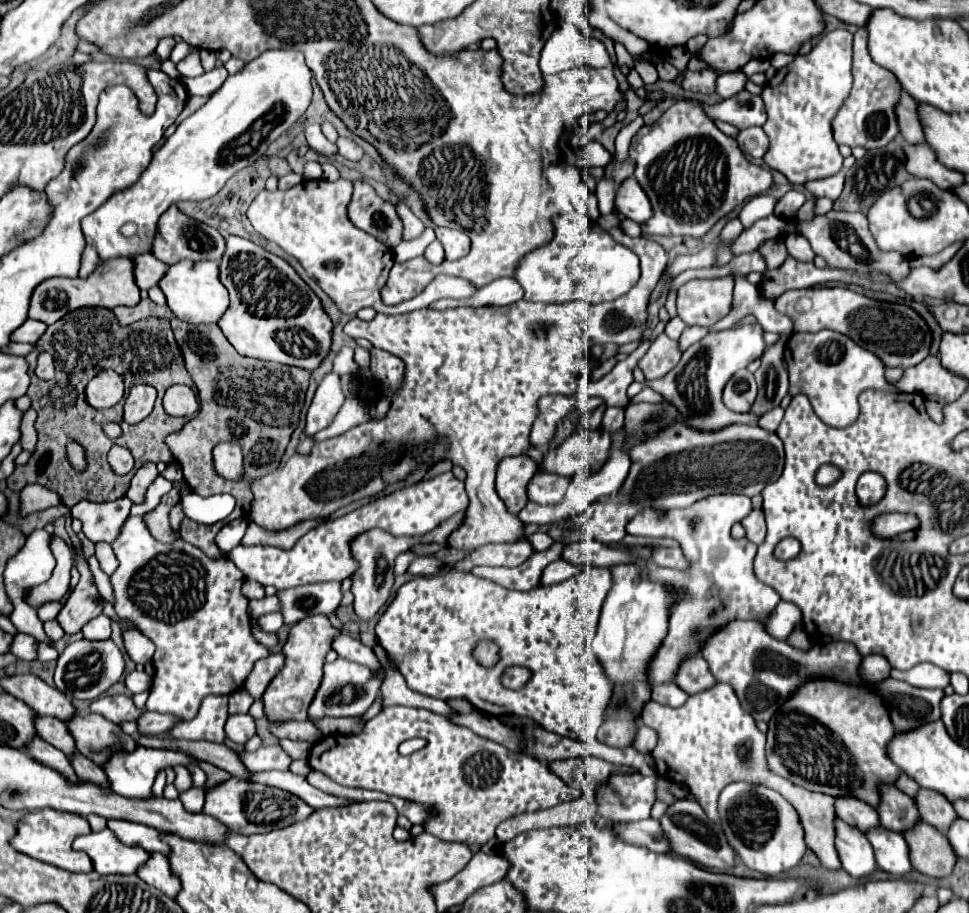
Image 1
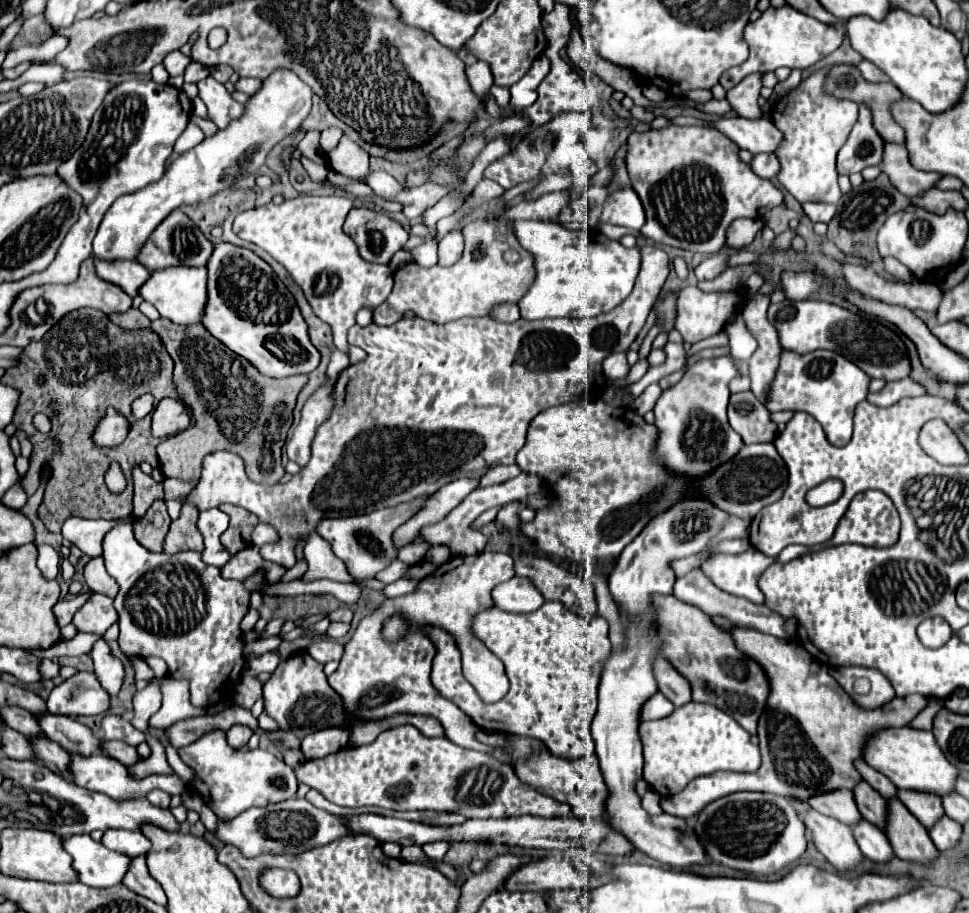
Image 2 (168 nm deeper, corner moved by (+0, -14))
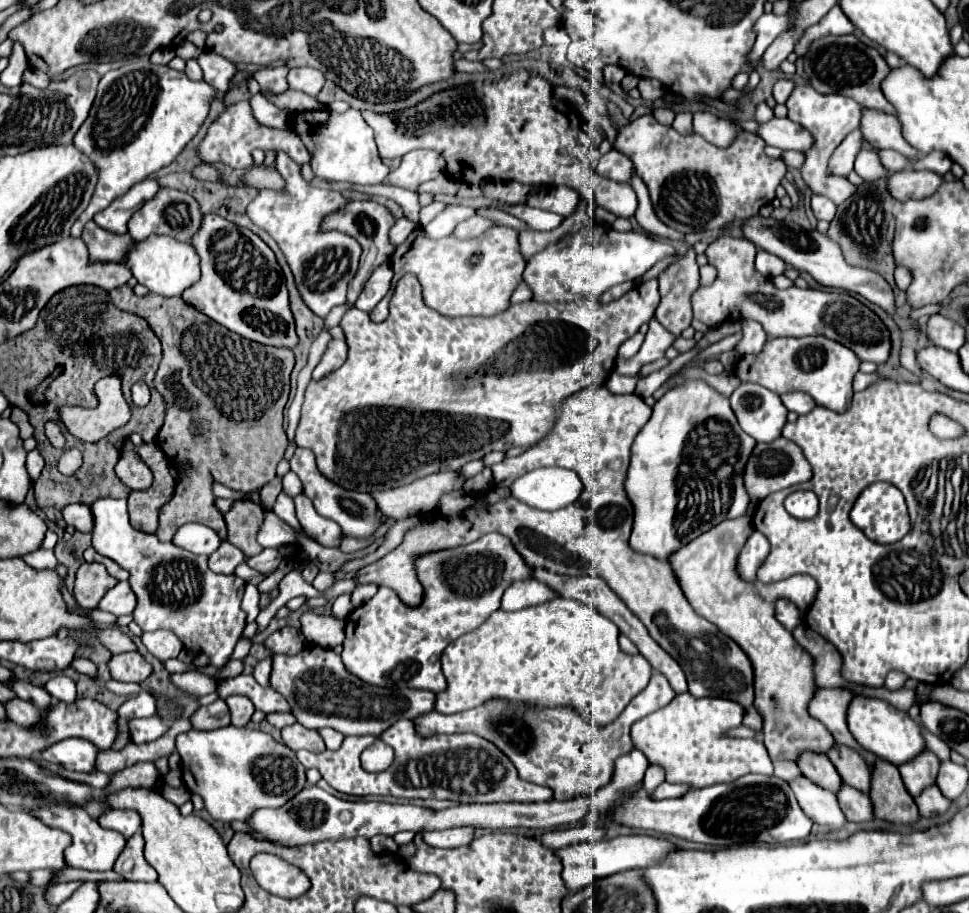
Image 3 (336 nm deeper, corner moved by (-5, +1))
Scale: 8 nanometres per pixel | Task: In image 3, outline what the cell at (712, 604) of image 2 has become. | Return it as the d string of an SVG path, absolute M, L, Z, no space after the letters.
M777 600L775 603L775 616L787 630L793 630L801 622L799 608L793 602L787 602L787 600Z

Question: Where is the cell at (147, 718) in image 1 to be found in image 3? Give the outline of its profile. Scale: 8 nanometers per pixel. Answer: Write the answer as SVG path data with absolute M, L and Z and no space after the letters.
M219 698L217 702L209 704L209 706L201 706L193 716L191 716L191 724L195 730L217 730L223 726L229 726L229 708L227 704Z

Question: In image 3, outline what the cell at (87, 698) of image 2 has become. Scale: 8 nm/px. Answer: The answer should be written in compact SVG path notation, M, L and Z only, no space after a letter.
M53 676L43 688L51 694L51 698L63 700L63 702L73 702L77 696L75 682L69 676Z

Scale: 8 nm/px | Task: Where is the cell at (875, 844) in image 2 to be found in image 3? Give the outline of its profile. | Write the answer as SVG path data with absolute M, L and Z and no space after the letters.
M843 784L837 792L837 802L839 802L839 808L843 810L845 818L851 822L865 822L865 820L873 818L869 796L857 788Z

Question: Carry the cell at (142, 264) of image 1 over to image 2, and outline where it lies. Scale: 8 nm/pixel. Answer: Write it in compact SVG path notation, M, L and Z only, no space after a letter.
M94 259L98 275L106 279L108 283L116 283L122 287L130 297L136 297L140 287L150 279L150 271L142 267L138 261L118 261L118 263L102 263L100 259Z

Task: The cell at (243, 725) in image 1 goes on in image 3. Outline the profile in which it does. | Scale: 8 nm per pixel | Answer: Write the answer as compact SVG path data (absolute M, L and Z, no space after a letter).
M239 694L237 696L227 696L225 704L229 706L233 726L245 726L255 712L255 708L253 708L253 704L247 696L239 696Z

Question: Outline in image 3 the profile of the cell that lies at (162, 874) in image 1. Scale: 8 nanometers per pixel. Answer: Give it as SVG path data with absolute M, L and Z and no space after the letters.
M137 832L127 840L127 846L119 854L113 864L113 870L121 874L125 880L139 880L139 882L155 882L159 876L147 864L143 856L143 836Z

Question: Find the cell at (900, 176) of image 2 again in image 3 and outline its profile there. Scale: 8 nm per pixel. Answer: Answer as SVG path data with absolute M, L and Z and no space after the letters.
M863 108L859 128L861 128L863 138L865 138L875 150L891 148L891 150L897 150L897 152L909 156L911 162L919 158L919 154L915 154L915 148L911 148L911 146L905 142L903 134L901 134L901 124L899 124L897 116L885 114L885 112L879 112L879 110Z

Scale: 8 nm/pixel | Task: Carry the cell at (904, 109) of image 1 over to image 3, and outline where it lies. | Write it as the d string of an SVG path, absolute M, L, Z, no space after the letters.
M853 34L823 36L819 40L813 40L807 54L803 56L803 70L809 78L809 84L821 94L831 94L831 92L843 94L843 96L853 98L863 108L873 108L873 110L881 110L887 114L895 114L893 106L885 100L881 92L881 82L889 74L887 62L875 48L865 46Z

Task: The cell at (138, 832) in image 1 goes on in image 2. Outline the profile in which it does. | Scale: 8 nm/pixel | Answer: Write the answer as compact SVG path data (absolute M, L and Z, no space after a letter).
M110 829L104 833L102 843L116 853L124 853L130 857L146 855L152 847L152 843L140 833L140 831L126 831L126 829Z

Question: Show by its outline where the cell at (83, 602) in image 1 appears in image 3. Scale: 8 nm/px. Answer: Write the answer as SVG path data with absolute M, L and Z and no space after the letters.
M119 582L115 588L111 588L111 592L107 592L107 596L103 596L103 600L99 602L99 610L111 612L115 616L123 616L123 614L131 614L137 606L137 596L131 590L129 582Z

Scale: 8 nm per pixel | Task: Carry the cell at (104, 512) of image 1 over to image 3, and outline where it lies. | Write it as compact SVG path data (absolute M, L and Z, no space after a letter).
M69 504L63 508L63 520L81 532L91 532L91 510L85 504Z

